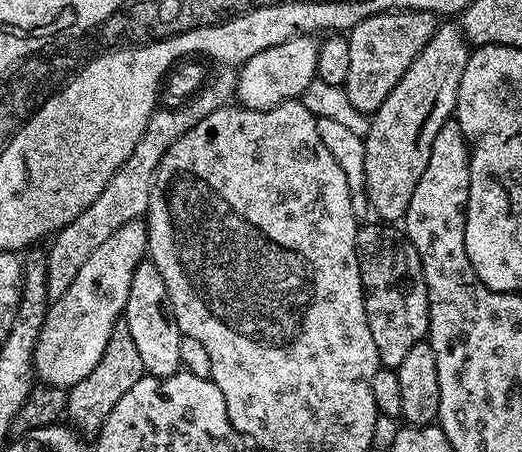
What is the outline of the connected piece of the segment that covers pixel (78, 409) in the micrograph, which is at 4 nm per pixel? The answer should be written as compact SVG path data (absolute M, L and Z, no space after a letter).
M119 324L112 329L106 352L102 352L102 360L98 360L98 365L90 371L90 376L78 380L78 384L67 387L67 421L81 435L99 434L102 424L106 424L106 416L110 416L110 411L114 409L114 404L118 404L118 400L122 400L122 396L126 396L126 392L130 392L130 388L134 388L134 384L138 384L142 377L145 377L142 356L138 356L138 348L130 337L127 326Z

